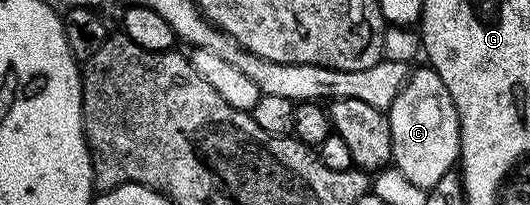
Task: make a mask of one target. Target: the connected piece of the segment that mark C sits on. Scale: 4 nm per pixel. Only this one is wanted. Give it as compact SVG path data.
M432 68L414 69L409 81L389 105L388 115L393 141L392 165L412 184L432 188L458 165L461 156L461 125L447 92L447 84Z

